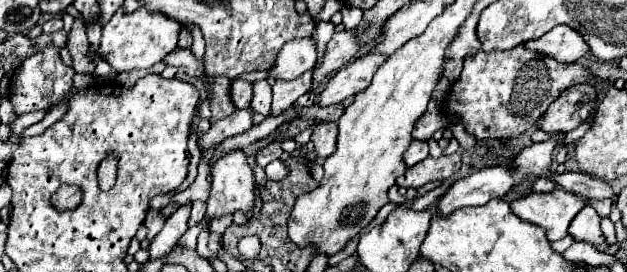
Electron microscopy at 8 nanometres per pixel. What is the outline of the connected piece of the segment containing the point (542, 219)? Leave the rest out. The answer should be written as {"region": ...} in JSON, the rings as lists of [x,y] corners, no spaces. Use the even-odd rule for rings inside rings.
{"region":[[[553,190],[549,194],[529,194],[511,202],[511,210],[525,222],[541,226],[547,232],[547,240],[561,240],[575,214],[585,206],[585,200],[565,190]]]}

